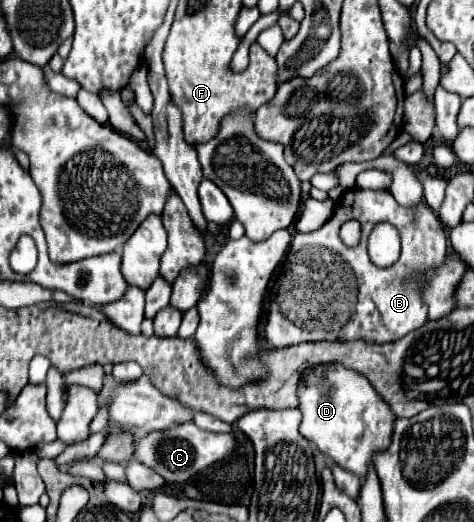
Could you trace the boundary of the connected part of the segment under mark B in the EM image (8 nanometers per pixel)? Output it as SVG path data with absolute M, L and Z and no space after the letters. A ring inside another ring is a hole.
M354 188L354 190L348 190L348 192L344 194L344 198L338 202L332 218L330 218L322 228L318 228L318 230L314 230L314 232L310 232L310 234L296 234L294 240L292 240L292 244L290 244L286 262L282 264L282 268L280 268L280 272L278 272L280 276L276 276L276 282L274 282L274 288L272 288L272 294L270 294L272 304L274 304L276 308L268 308L268 316L266 316L266 324L264 324L264 340L266 340L266 344L268 344L268 346L274 346L274 348L284 348L284 346L296 346L296 344L300 344L300 342L322 342L322 340L330 340L330 342L332 342L332 340L360 340L360 338L366 340L366 342L384 344L384 342L400 340L402 336L406 336L406 334L412 332L414 328L422 326L422 324L428 320L428 318L426 318L428 306L426 306L424 300L422 300L422 286L428 282L426 274L428 274L430 270L436 270L436 268L444 262L444 258L446 258L446 254L448 254L448 242L446 242L446 232L444 232L438 216L436 216L434 212L430 212L430 208L426 208L426 204L420 204L416 212L418 212L418 218L414 220L414 216L412 216L414 210L402 208L402 206L394 200L394 196L390 196L390 192L386 192L386 190L360 190L360 188ZM346 220L358 220L360 226L362 226L360 244L354 246L354 248L344 246L344 242L340 240L340 226L342 226ZM378 222L390 222L390 224L394 224L394 226L400 230L400 236L402 236L402 254L400 254L400 260L398 260L394 266L390 266L390 268L378 268L378 266L374 266L374 264L370 262L370 258L368 258L368 252L366 252L368 234L370 234L370 230L374 228L374 224L378 224ZM414 274L420 274L420 282L418 282L418 280L410 280ZM354 278L356 278L356 284L358 284L356 302L354 302Z

